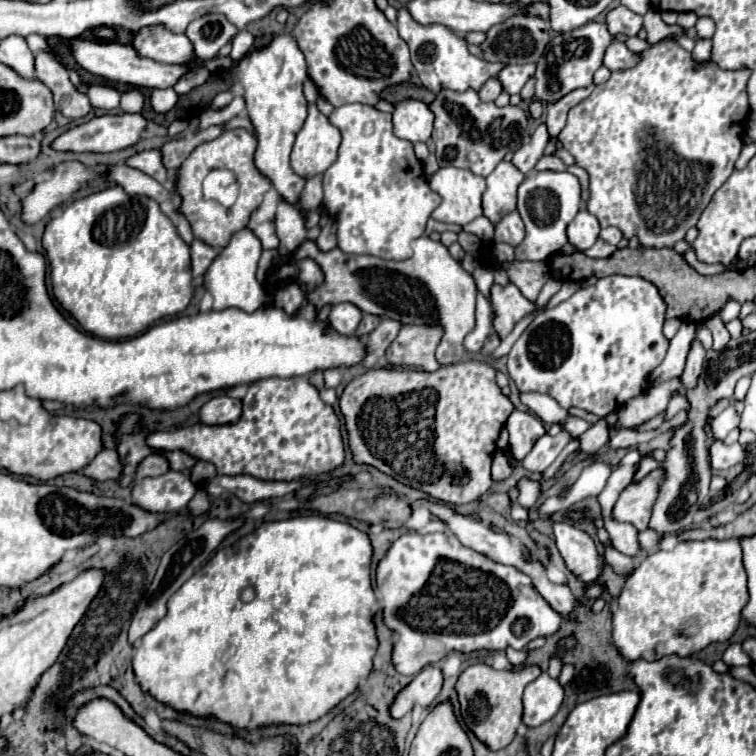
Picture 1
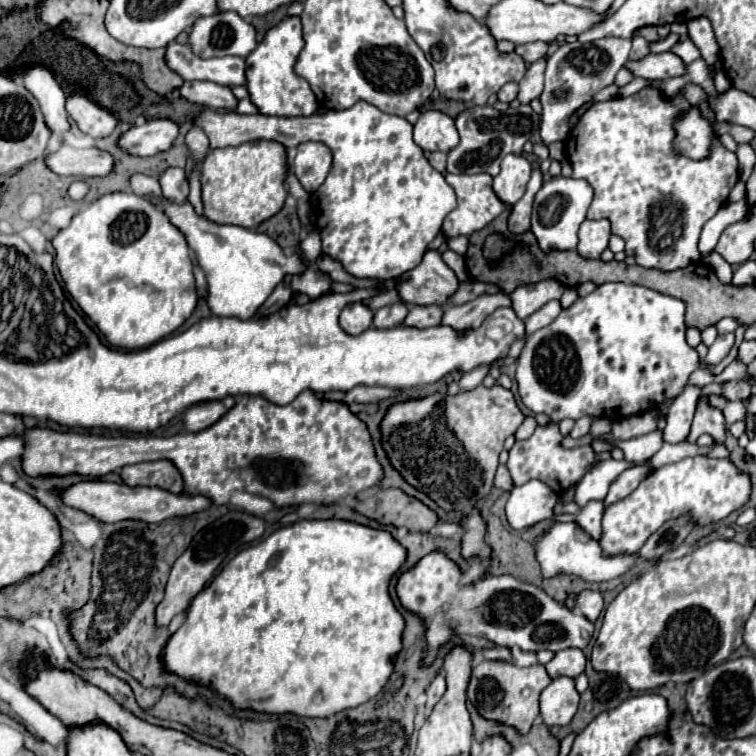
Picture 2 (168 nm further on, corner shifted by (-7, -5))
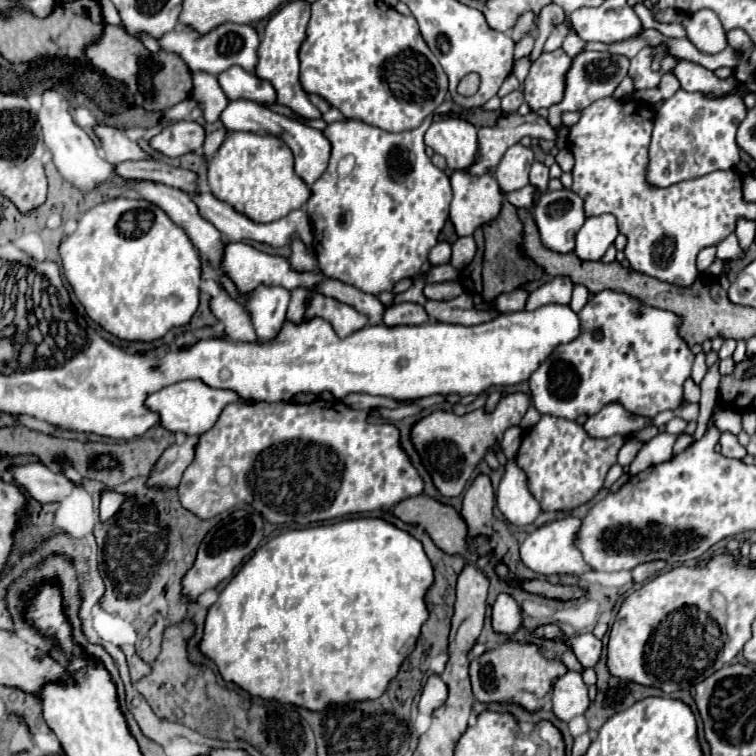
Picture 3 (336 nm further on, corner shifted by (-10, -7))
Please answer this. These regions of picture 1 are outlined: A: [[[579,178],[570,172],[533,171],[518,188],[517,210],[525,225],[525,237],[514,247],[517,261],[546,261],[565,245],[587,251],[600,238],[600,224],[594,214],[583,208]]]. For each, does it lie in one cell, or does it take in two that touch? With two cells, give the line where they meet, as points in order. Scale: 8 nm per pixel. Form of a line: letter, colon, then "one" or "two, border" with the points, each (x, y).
A: two, border (582, 207), (574, 215), (566, 228), (568, 244)

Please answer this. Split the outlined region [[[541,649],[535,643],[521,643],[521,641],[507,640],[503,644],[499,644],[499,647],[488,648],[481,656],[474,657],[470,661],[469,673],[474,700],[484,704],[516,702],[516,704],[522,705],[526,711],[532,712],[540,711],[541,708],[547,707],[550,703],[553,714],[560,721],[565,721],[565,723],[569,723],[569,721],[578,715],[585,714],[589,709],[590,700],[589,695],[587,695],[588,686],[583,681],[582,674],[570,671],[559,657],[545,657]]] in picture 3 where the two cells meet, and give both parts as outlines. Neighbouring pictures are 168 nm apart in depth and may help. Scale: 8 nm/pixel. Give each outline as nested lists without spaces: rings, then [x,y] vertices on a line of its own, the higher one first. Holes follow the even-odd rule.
[[[505,641],[497,648],[488,648],[479,657],[470,661],[470,682],[474,700],[484,704],[493,702],[516,702],[526,711],[540,711],[552,700],[552,690],[559,677],[565,675],[569,668],[561,658],[547,658],[539,645]]]
[[[569,670],[559,677],[552,690],[550,707],[553,714],[565,723],[569,723],[578,715],[585,714],[590,706],[587,688],[582,674],[576,671]]]

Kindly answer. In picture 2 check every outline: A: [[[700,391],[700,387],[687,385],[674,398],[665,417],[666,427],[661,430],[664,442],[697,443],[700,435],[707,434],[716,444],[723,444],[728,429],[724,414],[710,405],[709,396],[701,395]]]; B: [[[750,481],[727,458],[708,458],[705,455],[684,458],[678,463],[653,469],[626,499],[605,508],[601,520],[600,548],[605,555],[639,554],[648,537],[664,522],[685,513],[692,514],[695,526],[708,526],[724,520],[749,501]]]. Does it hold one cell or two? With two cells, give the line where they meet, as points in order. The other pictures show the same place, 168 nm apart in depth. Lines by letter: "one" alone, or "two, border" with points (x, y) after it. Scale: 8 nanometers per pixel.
A: two, border (701, 395), (698, 398), (685, 440)
B: one

